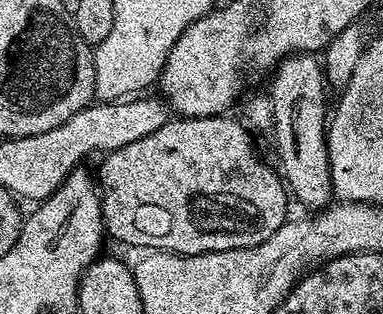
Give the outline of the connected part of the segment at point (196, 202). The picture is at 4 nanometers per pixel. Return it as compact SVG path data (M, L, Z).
M232 114L169 118L154 134L107 153L101 159L100 176L98 172L105 233L136 248L179 252L181 256L253 248L266 242L289 219L290 213L280 208L286 188L281 173L256 153L253 133L237 120Z

